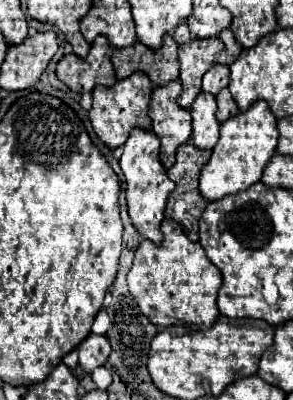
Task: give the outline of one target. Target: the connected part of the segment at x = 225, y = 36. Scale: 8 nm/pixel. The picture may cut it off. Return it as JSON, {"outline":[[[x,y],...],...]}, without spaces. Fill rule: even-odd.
{"outline":[[[225,29],[225,31],[219,35],[219,39],[223,41],[225,49],[217,55],[217,63],[221,63],[221,65],[231,65],[231,63],[239,57],[239,53],[241,53],[241,45],[235,41],[231,29]]]}

